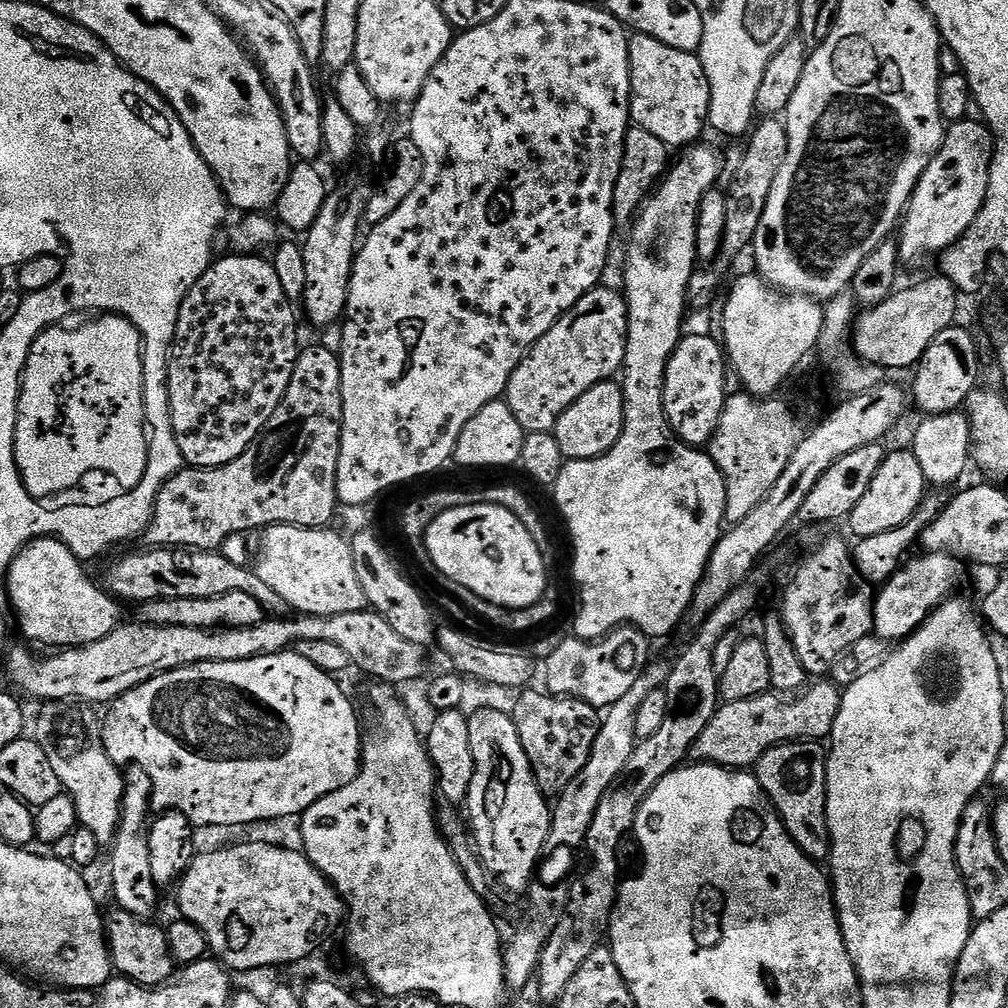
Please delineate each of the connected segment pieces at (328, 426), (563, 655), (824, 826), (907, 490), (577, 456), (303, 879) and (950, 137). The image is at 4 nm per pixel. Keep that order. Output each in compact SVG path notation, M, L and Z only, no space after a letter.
M307 348L301 351L300 357L296 360L294 374L290 378L290 386L270 422L254 438L254 442L241 454L237 460L224 464L220 468L190 468L181 467L179 472L174 473L162 486L162 490L156 499L156 505L152 511L152 521L148 523L146 540L152 548L182 548L185 550L195 550L197 552L214 552L220 550L223 543L231 535L251 534L255 528L265 530L274 524L288 524L294 527L319 528L331 525L332 518L337 515L338 501L336 499L336 475L338 474L338 454L340 453L340 439L342 438L342 422L344 421L344 411L342 410L342 370L340 369L340 357L335 351L328 348Z
M631 626L618 628L600 640L567 639L549 654L544 664L547 691L554 696L573 696L601 710L626 695L650 663L649 637Z
M793 742L779 744L754 766L756 781L768 796L776 813L784 821L790 838L811 860L824 862L832 850L832 835L828 829L828 787L826 786L825 749L816 742Z
M910 450L904 452L889 451L885 455L882 466L878 466L878 474L866 489L866 494L854 506L849 514L846 527L853 532L853 537L865 540L874 538L874 534L886 534L886 530L898 530L920 509L930 485L922 474L922 465Z
M611 379L590 386L590 390L586 390L578 402L571 404L558 418L554 435L565 461L593 460L612 449L623 429L624 390L615 379Z
M236 844L233 848L216 848L213 852L201 851L192 860L186 874L180 880L176 892L176 904L180 907L179 915L185 920L196 924L202 934L206 934L208 951L215 959L219 960L225 968L233 973L240 971L253 970L254 967L274 967L283 969L283 964L296 964L307 961L309 957L317 955L316 947L335 930L336 927L343 925L346 920L346 905L341 898L340 893L332 882L325 878L316 867L309 862L308 857L303 851L292 848L275 848L272 844Z
M965 118L953 123L945 131L944 141L938 150L938 154L926 166L922 178L916 183L916 189L912 191L912 199L908 201L907 209L902 217L902 227L898 232L900 246L900 258L905 265L914 264L918 260L924 260L927 256L939 257L946 251L978 218L982 210L984 200L988 196L988 183L990 182L990 166L992 155L996 153L996 140L992 136L992 130L979 119Z

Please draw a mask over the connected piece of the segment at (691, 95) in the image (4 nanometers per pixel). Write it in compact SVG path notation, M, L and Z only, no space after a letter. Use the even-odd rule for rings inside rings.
M639 34L633 35L628 42L628 61L630 62L630 120L633 125L646 134L654 134L658 142L668 149L687 149L695 145L709 127L710 82L702 66L699 55L686 50L674 50L658 38Z

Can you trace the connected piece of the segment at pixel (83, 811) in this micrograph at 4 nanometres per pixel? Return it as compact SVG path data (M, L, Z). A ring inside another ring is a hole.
M103 743L91 744L71 754L50 755L50 766L54 766L54 774L58 774L61 789L71 796L78 810L79 827L90 830L90 834L94 834L102 846L108 846L120 825L124 772L121 765L115 764L108 757Z

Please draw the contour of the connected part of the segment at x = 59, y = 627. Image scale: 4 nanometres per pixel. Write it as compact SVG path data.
M37 538L31 540L14 558L8 571L7 603L16 611L20 632L36 644L45 644L48 650L84 647L98 638L106 638L122 623L121 605L99 583L84 573L85 565L61 540Z

